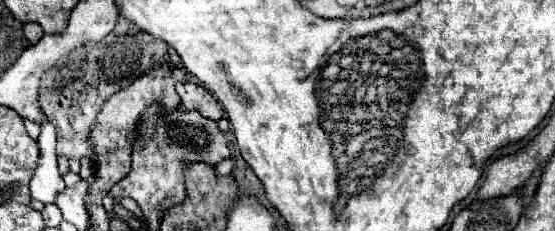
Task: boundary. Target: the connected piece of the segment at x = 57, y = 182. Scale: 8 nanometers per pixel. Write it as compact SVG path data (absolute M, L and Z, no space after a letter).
M49 120L41 122L41 136L37 142L41 148L41 162L31 178L31 196L43 204L49 204L55 202L55 198L65 190L65 182L57 170L55 126Z

